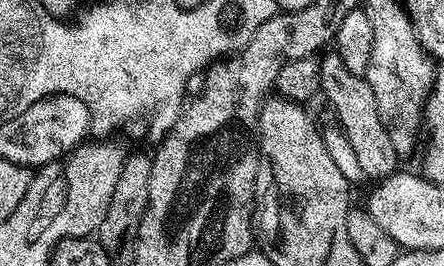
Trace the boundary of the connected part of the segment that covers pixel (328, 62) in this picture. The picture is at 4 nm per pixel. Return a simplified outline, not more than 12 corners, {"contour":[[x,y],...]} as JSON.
{"contour":[[337,53],[320,59],[321,94],[367,180],[400,157],[376,113],[372,85]]}

